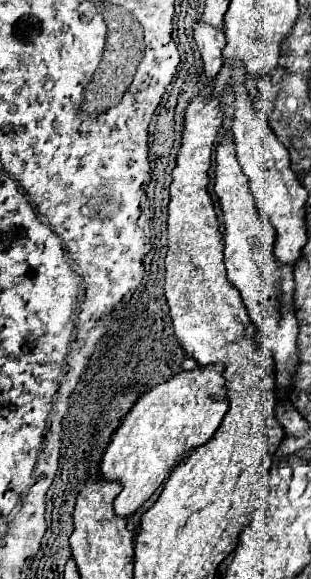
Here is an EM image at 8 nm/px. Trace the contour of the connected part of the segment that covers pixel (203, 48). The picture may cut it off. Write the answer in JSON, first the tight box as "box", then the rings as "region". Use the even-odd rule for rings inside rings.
{"box":[195,21,225,79],"region":[[[197,21],[195,23],[195,41],[203,59],[203,67],[207,77],[215,79],[217,73],[223,67],[223,47],[225,47],[225,35],[223,31],[215,29],[215,27],[207,27],[207,23]]]}

